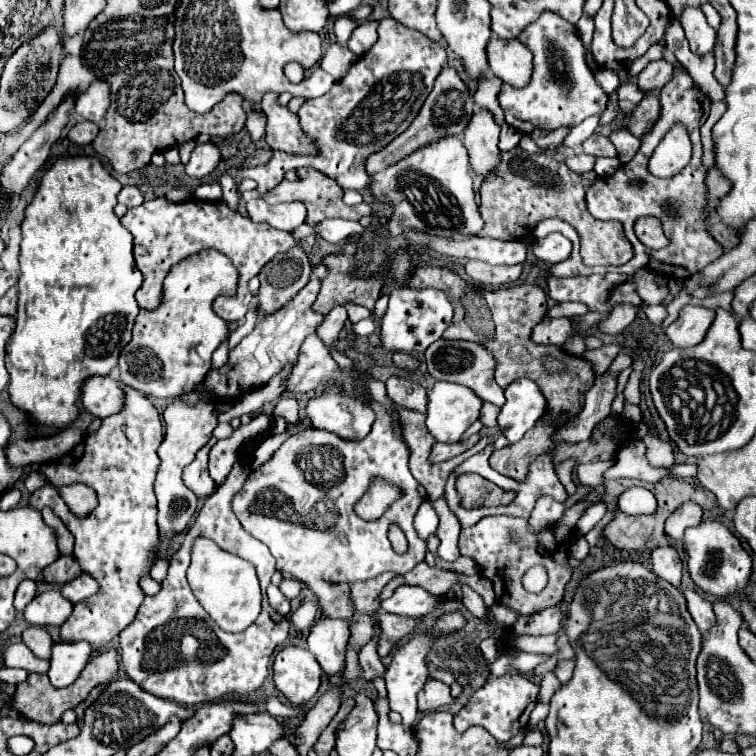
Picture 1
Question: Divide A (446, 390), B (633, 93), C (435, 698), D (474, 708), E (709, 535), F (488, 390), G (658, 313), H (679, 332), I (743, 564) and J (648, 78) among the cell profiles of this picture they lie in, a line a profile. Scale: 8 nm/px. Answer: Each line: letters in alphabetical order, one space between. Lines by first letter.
A
B
C
D
E I
F
G
H
J

